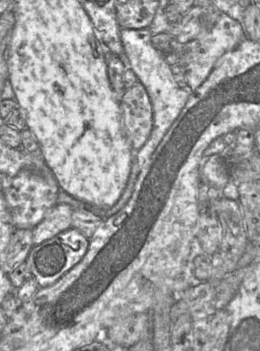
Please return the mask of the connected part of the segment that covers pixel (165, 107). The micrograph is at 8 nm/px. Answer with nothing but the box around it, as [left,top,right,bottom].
[57,28,193,219]

